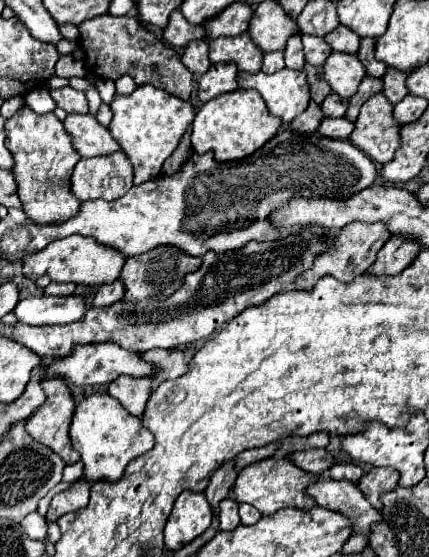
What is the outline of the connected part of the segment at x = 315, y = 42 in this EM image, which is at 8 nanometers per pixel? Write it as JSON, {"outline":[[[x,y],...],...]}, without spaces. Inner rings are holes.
{"outline":[[[302,34],[302,44],[304,44],[304,56],[306,62],[312,66],[322,66],[324,60],[330,56],[330,46],[324,42],[324,38],[318,36],[308,36]]]}

